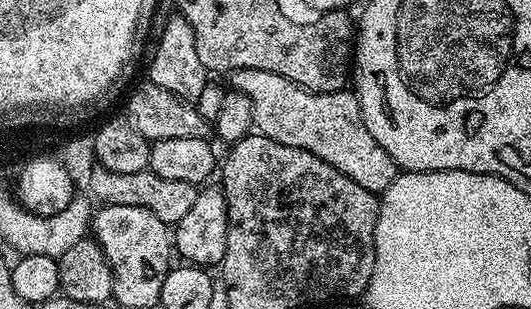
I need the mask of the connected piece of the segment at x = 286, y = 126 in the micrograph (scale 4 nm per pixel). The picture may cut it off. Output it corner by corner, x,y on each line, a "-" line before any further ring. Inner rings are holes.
251,68
229,73
228,80
234,83
231,84
233,91
243,92
252,102
254,122
261,135
284,146
296,146
300,150
308,150
308,154
316,154
316,158
328,162
328,166
340,170
340,174
348,174
352,182
375,194
386,192
388,186
392,186
392,182
398,177
400,169
397,162
390,157
388,150
384,150
384,146
380,146
380,142
376,142
376,138
372,138
372,134
368,134
368,126
364,126
362,121
360,102
353,91
312,92
293,84
280,74

